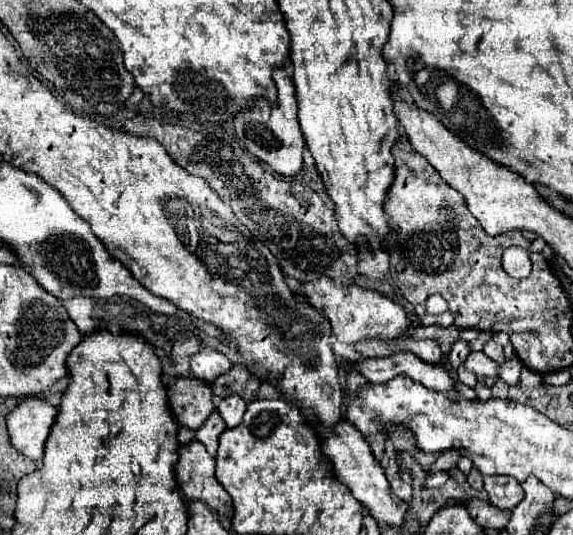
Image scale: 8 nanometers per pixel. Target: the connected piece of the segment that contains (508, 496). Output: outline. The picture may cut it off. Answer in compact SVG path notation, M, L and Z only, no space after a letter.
M486 476L484 490L488 494L490 504L494 504L502 510L516 508L518 500L522 500L522 496L524 496L520 482L514 480L512 476Z

